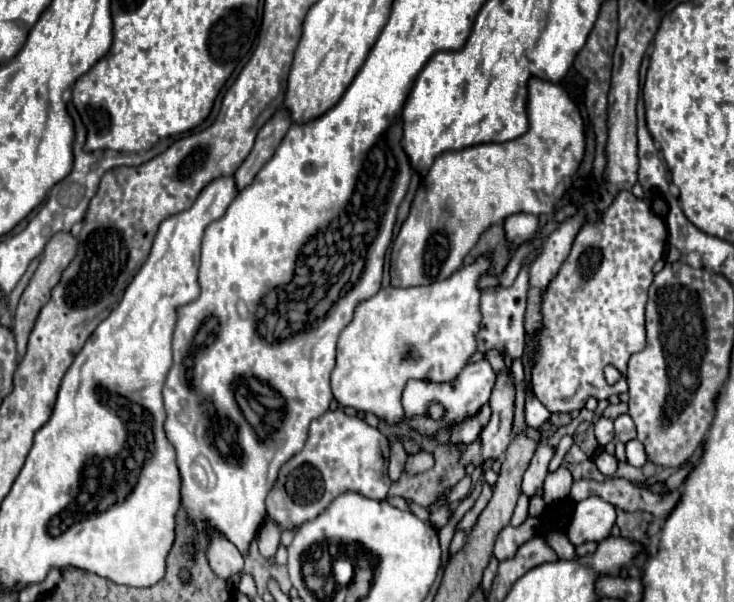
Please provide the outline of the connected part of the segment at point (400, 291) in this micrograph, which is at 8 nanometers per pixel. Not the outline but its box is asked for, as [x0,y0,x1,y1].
[332,258,490,424]

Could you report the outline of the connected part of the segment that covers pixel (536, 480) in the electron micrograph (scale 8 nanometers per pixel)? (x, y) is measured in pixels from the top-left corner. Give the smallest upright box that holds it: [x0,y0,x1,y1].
[522,442,554,496]

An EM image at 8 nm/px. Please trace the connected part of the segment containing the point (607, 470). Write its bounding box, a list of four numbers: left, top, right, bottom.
[594,450,618,476]

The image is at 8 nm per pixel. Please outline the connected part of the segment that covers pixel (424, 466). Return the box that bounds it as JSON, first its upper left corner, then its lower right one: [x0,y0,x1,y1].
[404,452,434,476]

